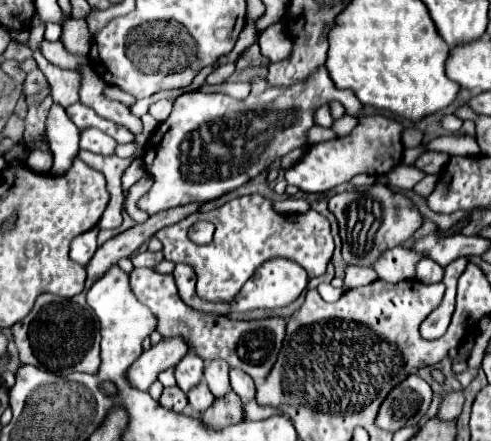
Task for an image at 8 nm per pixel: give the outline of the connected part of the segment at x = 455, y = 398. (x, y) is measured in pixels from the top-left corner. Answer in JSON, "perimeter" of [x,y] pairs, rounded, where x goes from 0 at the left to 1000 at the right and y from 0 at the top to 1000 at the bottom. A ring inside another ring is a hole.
{"perimeter":[[[941,887],[908,896],[890,934],[890,950],[894,955],[927,955],[943,932],[943,914],[947,914],[947,896]]]}

